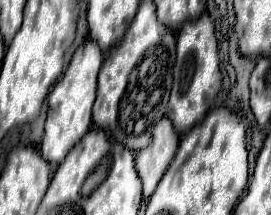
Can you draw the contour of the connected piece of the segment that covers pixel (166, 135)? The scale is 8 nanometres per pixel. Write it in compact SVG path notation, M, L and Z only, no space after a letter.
M166 116L162 120L158 120L150 128L150 132L152 132L152 138L150 138L148 146L144 146L136 152L136 170L138 170L142 186L144 186L144 198L152 196L156 184L160 182L162 174L166 172L166 166L174 158L178 142L180 142L170 118L166 118Z

